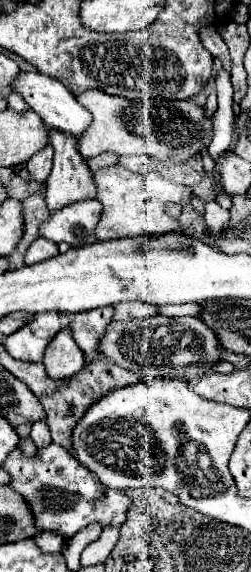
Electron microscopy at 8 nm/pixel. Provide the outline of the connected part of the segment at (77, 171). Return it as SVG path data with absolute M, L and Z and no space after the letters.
M50 130L50 144L54 146L54 166L50 172L50 178L46 180L46 204L48 210L60 210L72 202L80 202L80 200L88 200L88 198L96 198L96 188L94 188L94 178L92 172L88 168L88 164L84 162L82 154L78 152L78 142L74 142L72 136L64 136L64 132L58 130Z

